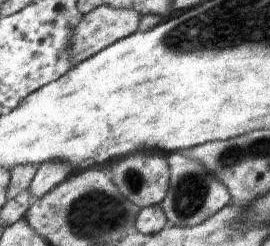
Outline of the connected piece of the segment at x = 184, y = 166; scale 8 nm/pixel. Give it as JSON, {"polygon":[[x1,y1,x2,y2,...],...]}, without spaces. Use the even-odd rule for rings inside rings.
{"polygon":[[180,151,167,155,167,163,171,167,170,190,159,207,167,213,168,226,188,228,202,224,204,220,210,219,216,212,222,211,230,204,231,193,227,185,223,181,216,180,199,160,194,160,192,156]]}

